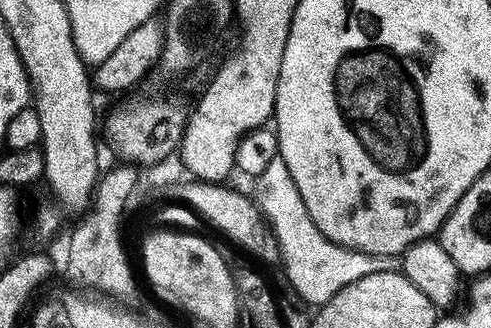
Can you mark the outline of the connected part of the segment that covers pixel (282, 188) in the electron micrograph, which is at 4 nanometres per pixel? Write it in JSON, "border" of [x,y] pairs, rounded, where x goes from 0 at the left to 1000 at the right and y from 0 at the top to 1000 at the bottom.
{"border":[[[572,476],[521,549],[519,567],[527,640],[540,655],[556,716],[558,707],[562,713],[591,866],[623,924],[640,933],[637,939],[664,933],[678,902],[727,854],[758,841],[766,829],[809,823],[811,799],[804,784],[733,771],[668,732],[635,671],[627,628]]]}

